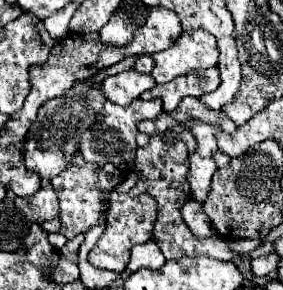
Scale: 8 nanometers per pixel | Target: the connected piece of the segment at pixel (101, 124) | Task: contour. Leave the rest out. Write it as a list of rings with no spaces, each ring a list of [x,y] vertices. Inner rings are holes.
[[[134,99],[128,107],[120,107],[116,103],[106,101],[102,111],[98,113],[96,121],[92,123],[92,127],[82,135],[82,143],[80,143],[80,153],[88,163],[96,163],[98,167],[104,167],[106,163],[112,163],[114,167],[122,169],[122,171],[130,171],[134,169],[132,161],[136,155],[136,135],[138,135],[138,121],[142,119],[154,119],[156,115],[162,113],[162,101],[160,99]]]

